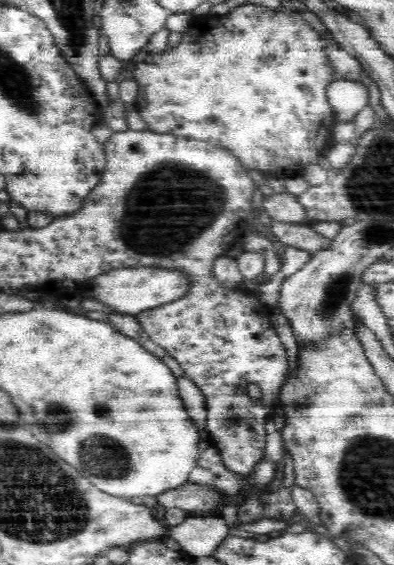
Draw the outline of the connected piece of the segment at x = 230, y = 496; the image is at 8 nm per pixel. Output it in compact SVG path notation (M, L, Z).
M199 439L199 458L196 461L196 466L188 472L188 478L184 478L184 486L203 486L207 490L213 490L211 494L217 496L217 503L212 505L207 514L211 517L224 518L224 508L235 508L237 511L240 508L244 508L252 498L257 500L261 510L270 508L272 503L266 499L266 496L272 494L272 488L270 484L276 480L276 472L278 472L277 464L266 454L262 455L252 468L248 471L248 474L239 474L228 467L223 458L220 456L220 450L216 445L213 445L210 439Z

